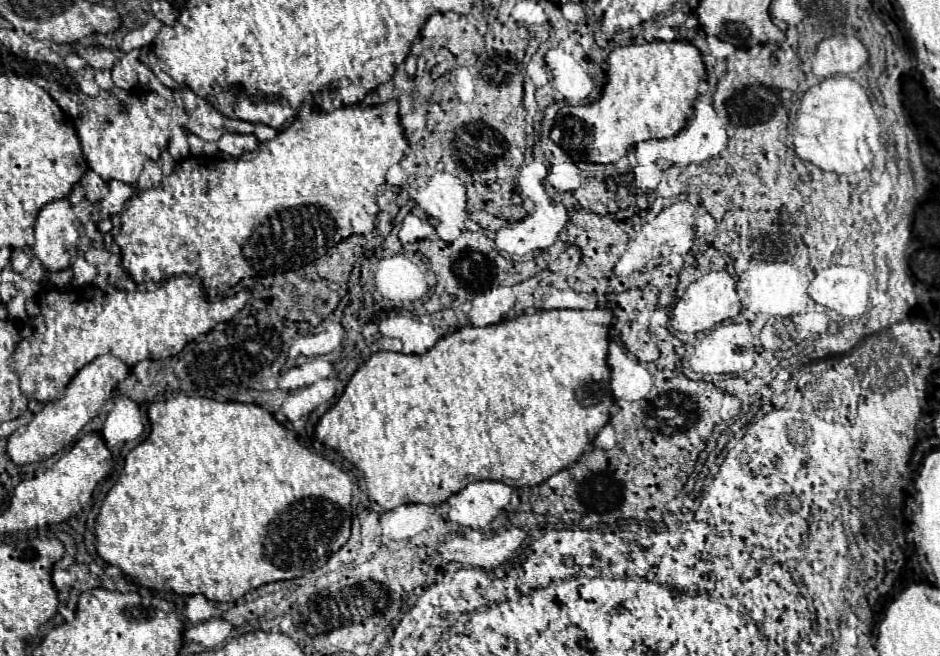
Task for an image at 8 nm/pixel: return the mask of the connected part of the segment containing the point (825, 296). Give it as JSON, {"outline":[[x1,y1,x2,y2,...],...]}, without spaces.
{"outline":[[830,266,810,284,810,298,844,318,860,318,868,310,872,276,856,266]]}

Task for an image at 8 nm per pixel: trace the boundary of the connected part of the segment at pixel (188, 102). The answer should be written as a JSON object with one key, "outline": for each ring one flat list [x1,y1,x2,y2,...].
{"outline":[[182,84,178,90,174,90,174,100,180,100,182,108,192,110,192,108,196,108,196,100,198,100,198,96,196,96,186,84]]}

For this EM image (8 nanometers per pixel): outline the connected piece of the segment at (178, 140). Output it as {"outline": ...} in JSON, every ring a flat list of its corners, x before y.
{"outline":[[172,126,172,138,168,142,168,152,174,160,188,158,188,140,180,126]]}

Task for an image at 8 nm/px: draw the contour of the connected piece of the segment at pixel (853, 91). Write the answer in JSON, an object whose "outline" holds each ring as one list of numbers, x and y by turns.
{"outline":[[832,76,812,86,798,108,794,128,796,154,834,174,852,174,868,168,874,154,884,146,880,138,880,122,874,114,864,88,848,76]]}

